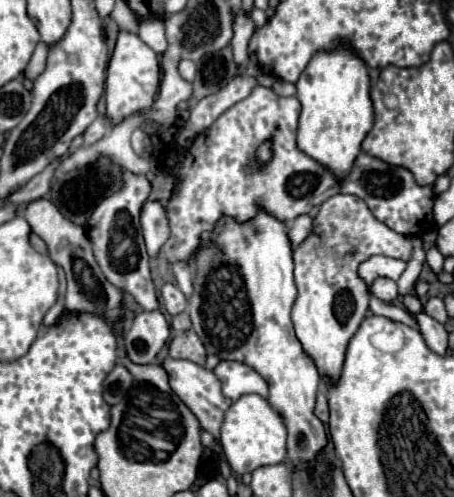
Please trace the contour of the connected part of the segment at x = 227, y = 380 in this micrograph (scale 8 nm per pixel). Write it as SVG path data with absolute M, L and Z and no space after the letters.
M219 362L213 372L223 384L223 394L229 400L237 400L243 394L253 394L253 392L263 398L267 396L267 382L253 368L247 368L245 364Z

